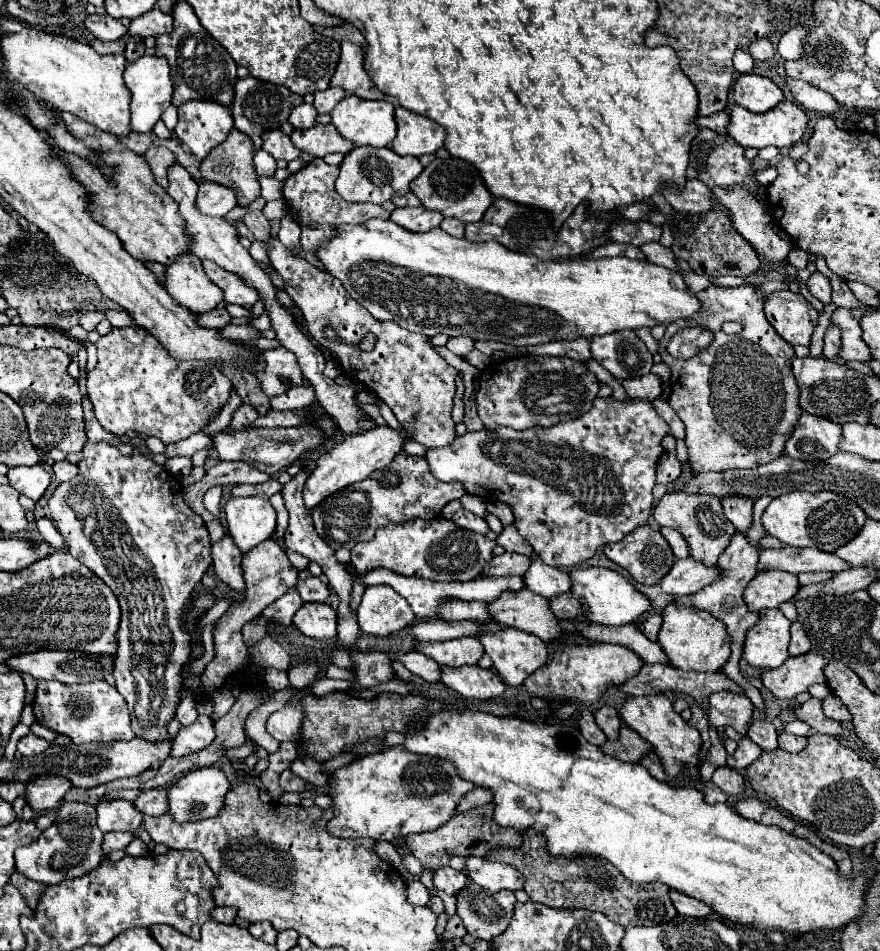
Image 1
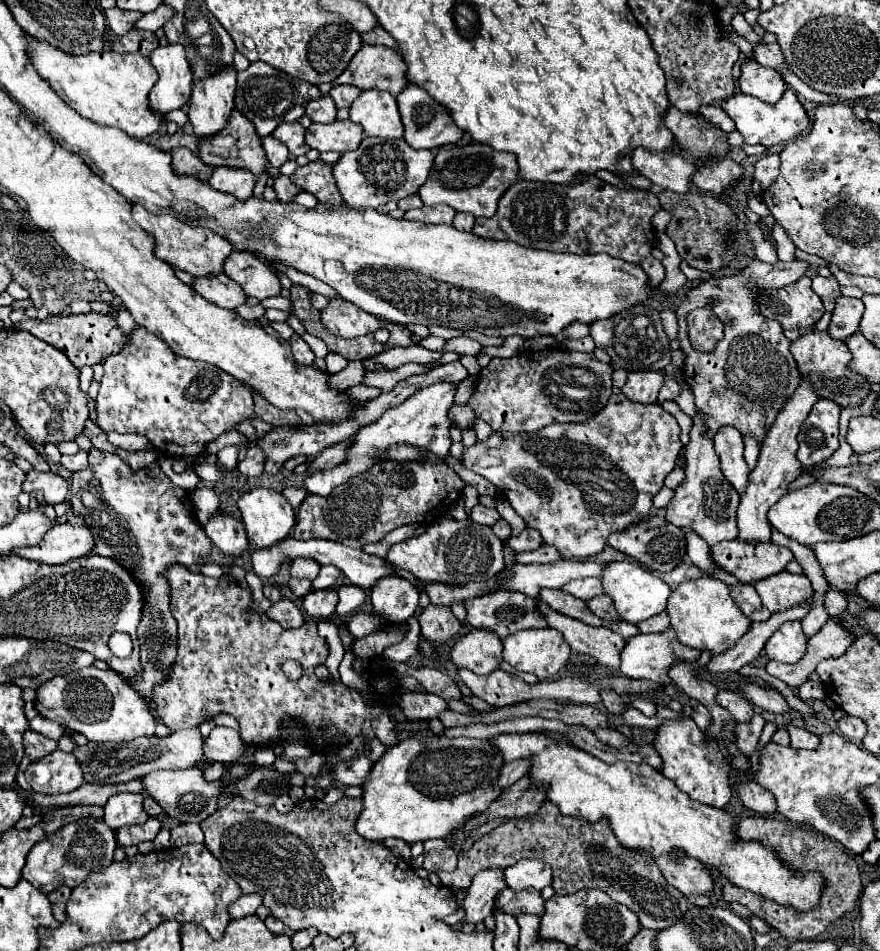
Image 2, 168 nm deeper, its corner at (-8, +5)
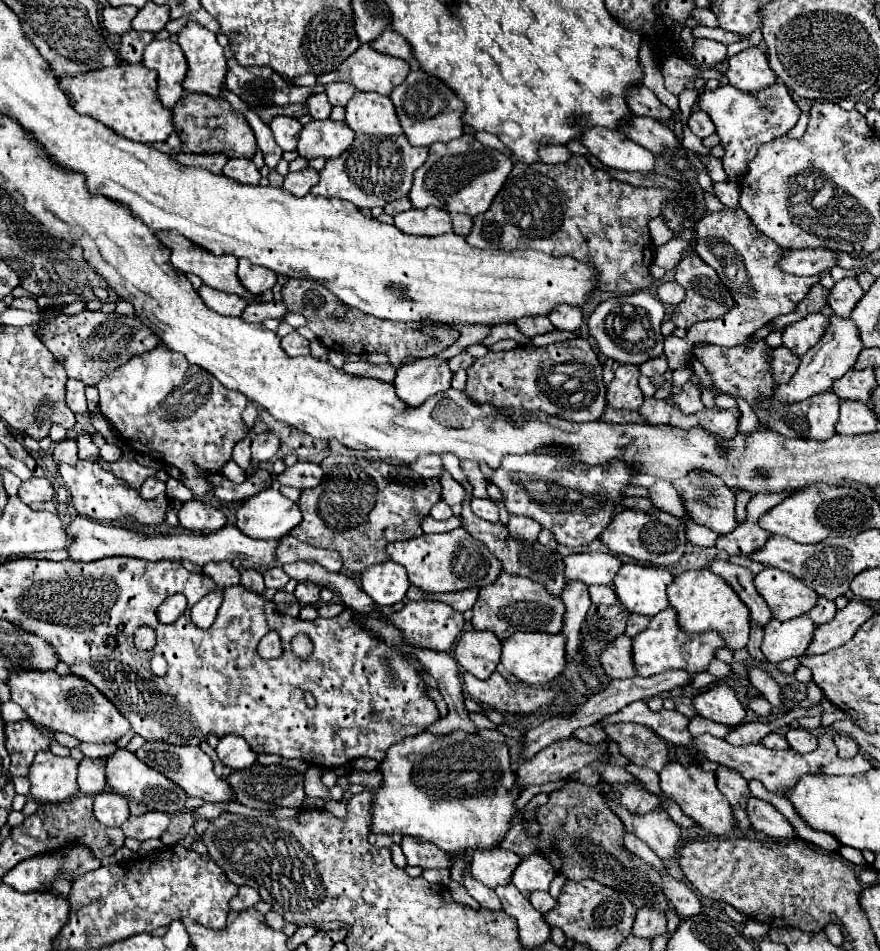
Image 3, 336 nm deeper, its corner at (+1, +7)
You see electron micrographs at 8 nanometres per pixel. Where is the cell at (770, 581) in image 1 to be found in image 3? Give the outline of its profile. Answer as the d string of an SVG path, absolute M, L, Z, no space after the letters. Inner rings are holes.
M764 569L756 575L754 585L778 621L806 615L818 601L814 589L780 569Z

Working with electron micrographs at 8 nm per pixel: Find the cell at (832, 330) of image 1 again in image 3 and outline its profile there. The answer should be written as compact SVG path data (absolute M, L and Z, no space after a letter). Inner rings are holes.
M844 277L834 285L828 297L828 305L834 315L838 317L850 317L854 305L862 299L864 289L858 285L856 277Z

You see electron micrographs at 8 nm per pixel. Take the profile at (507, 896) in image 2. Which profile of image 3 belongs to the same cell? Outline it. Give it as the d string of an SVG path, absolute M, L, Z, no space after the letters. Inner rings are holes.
M534 891L534 893L530 893L528 901L530 901L540 913L548 913L548 911L554 909L554 905L556 905L556 899L552 899L550 893L546 893L546 891Z

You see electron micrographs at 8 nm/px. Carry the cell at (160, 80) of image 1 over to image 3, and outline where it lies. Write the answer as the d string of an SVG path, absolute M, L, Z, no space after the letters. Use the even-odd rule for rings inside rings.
M154 39L144 49L142 65L158 73L158 97L166 107L174 107L182 97L182 81L188 71L180 45L174 39Z

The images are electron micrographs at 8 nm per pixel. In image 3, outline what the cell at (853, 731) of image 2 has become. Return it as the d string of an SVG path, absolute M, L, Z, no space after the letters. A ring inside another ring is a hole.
M844 733L842 735L834 735L834 743L838 747L838 757L842 757L842 759L858 755L858 745L856 745L856 741L852 737L848 737Z

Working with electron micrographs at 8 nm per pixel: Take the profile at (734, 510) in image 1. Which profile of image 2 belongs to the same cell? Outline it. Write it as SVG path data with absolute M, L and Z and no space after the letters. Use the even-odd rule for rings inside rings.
M723 427L717 433L717 437L713 439L713 443L715 443L715 451L721 459L721 471L723 471L725 479L739 491L739 495L743 495L751 471L743 459L741 433L733 427Z

